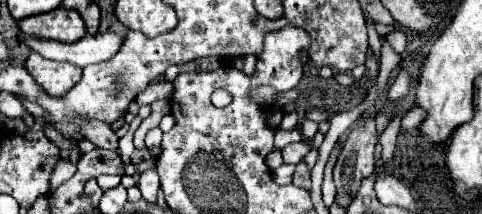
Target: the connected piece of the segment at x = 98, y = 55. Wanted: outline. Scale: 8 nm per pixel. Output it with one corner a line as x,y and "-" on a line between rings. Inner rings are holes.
97,33
85,35
77,43
59,43
59,41
43,41
25,37
27,45
39,55
53,61
67,61
77,67
87,67
93,63
109,61
123,45
123,33

